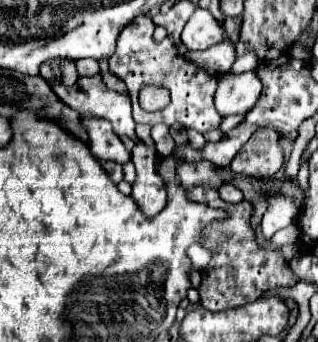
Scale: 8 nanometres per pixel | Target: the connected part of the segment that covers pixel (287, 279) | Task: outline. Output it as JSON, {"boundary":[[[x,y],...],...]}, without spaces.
{"boundary":[[[208,187],[190,189],[188,199],[206,203],[214,209],[222,209],[228,213],[226,219],[210,223],[210,227],[206,227],[206,231],[202,231],[202,239],[204,239],[202,247],[206,247],[212,253],[210,263],[200,271],[202,283],[200,283],[198,291],[200,291],[202,307],[210,309],[212,313],[236,309],[236,307],[242,307],[246,303],[260,299],[268,291],[274,291],[278,287],[294,287],[300,281],[298,275],[294,275],[294,271],[290,271],[290,265],[282,257],[280,251],[266,249],[256,243],[256,235],[250,225],[250,217],[252,217],[250,203],[238,203],[238,205],[226,203],[220,199],[216,189],[208,189]]]}

